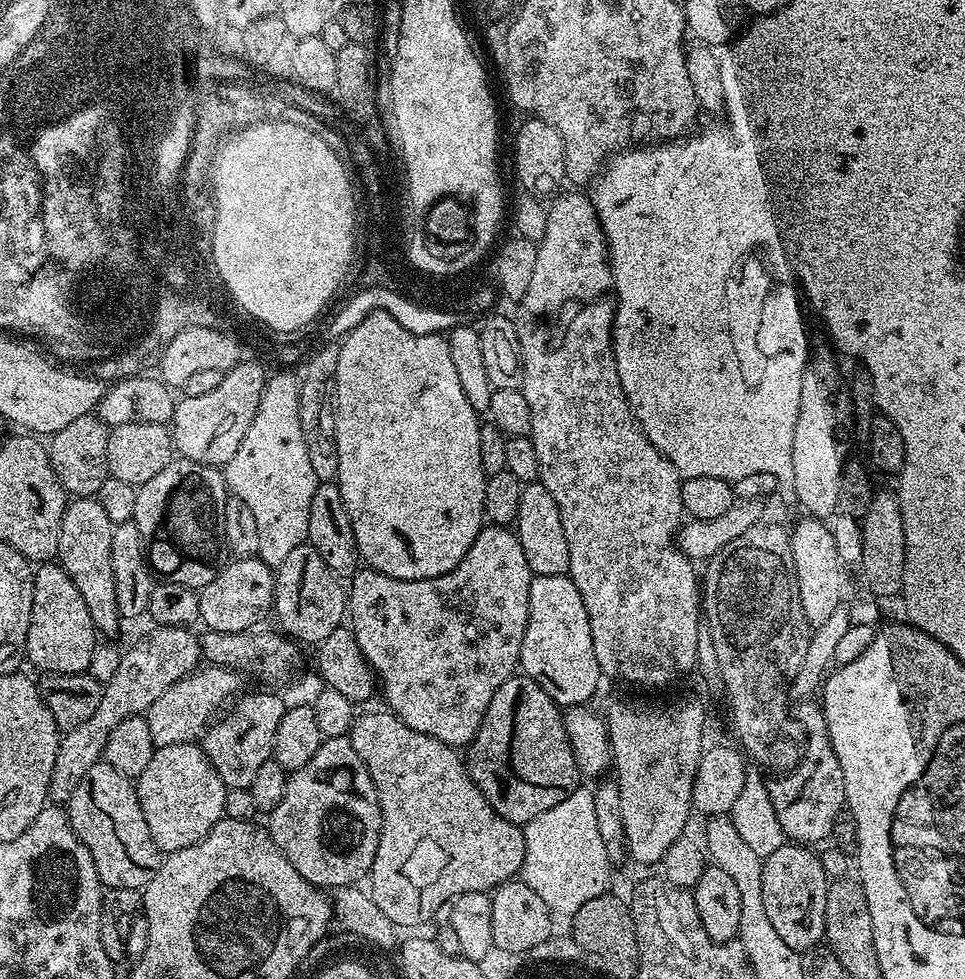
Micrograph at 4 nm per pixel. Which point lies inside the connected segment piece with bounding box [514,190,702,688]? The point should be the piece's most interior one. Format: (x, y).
(620, 499)

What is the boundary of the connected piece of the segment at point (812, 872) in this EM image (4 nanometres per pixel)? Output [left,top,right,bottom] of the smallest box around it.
[762,842,830,954]

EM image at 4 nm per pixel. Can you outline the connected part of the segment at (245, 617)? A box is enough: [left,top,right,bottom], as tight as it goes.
[199,556,274,632]

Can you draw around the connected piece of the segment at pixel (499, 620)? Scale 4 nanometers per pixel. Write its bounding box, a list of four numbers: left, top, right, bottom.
[346,523,532,750]

